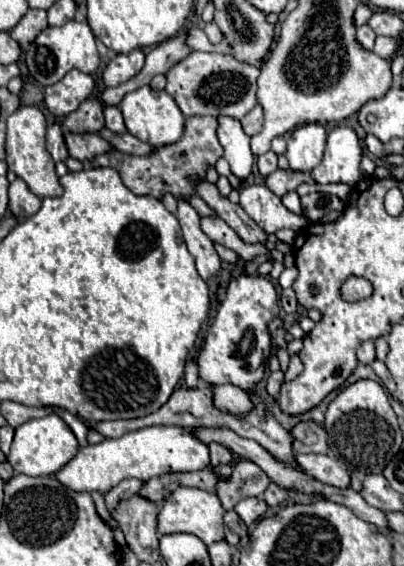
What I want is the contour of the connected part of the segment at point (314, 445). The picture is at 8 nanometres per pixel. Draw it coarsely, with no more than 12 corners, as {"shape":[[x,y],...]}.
{"shape":[[316,421],[290,429],[296,453],[326,453],[326,429]]}

